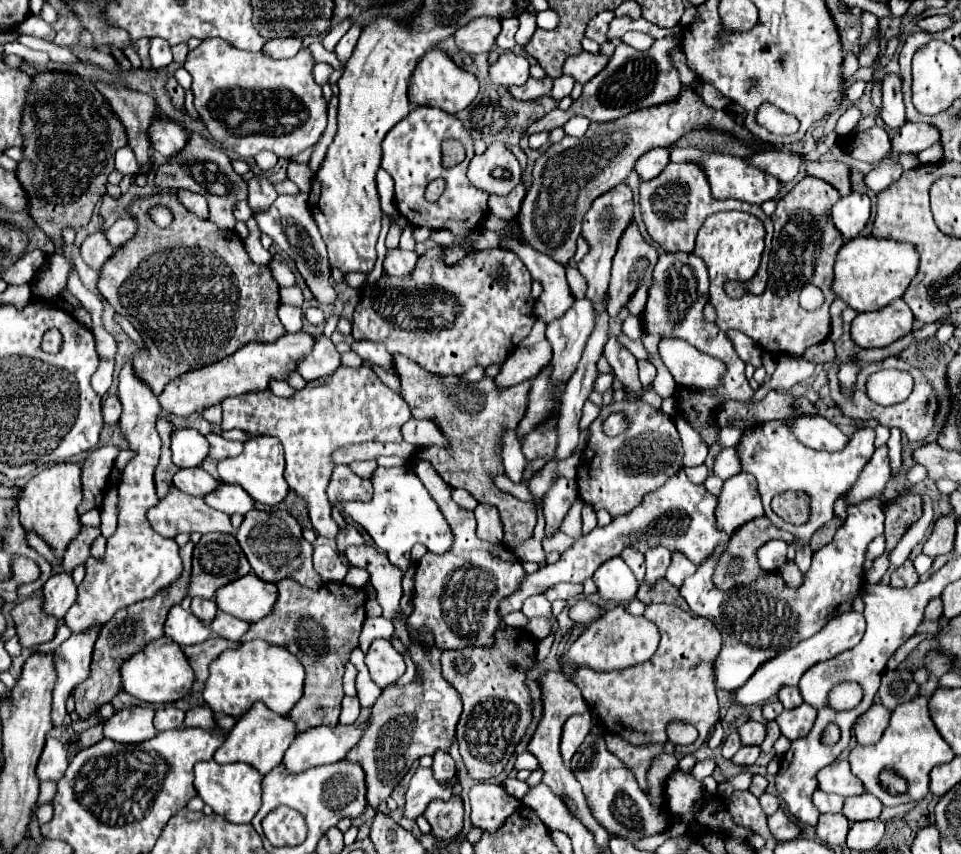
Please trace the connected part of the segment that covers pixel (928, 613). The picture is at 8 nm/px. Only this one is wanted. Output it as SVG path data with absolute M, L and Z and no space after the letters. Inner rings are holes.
M940 597L932 599L926 606L924 612L924 620L936 621L941 618L943 614L943 603Z

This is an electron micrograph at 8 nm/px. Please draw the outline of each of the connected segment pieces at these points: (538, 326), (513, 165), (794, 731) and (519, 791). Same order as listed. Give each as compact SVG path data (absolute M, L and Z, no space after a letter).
M537 319L534 327L532 327L532 331L530 331L530 335L528 335L524 341L520 341L518 347L530 347L530 345L534 345L534 343L538 343L538 341L544 341L544 339L546 339L546 327L547 323Z
M492 143L482 155L470 161L468 179L488 195L508 195L522 181L522 169L502 143Z
M800 705L796 709L790 711L782 711L776 717L776 723L780 725L780 731L784 737L788 737L790 741L800 739L804 735L808 735L808 731L814 725L814 707L810 705Z
M506 779L506 781L502 783L502 787L504 787L512 797L516 797L516 799L522 799L524 793L530 789L528 785L524 785L524 781L518 781L518 779Z

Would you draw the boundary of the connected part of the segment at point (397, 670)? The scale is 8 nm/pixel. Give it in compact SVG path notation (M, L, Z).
M374 639L366 655L366 665L370 669L372 681L384 689L394 683L404 671L404 657L392 647L390 639Z

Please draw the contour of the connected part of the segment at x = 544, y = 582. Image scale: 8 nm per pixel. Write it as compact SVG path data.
M678 471L672 479L668 479L662 487L658 487L656 491L648 493L644 497L644 501L632 509L626 515L614 517L610 521L610 525L606 527L594 527L588 537L582 533L581 508L584 502L576 499L574 505L570 507L568 515L562 521L560 531L570 535L574 539L574 545L562 553L562 557L552 563L546 565L542 569L538 569L532 575L526 575L520 581L520 591L514 591L512 595L508 595L508 599L500 601L500 617L506 617L508 613L520 611L522 603L532 597L532 595L542 595L548 587L560 583L560 581L568 581L568 583L582 583L586 577L592 577L594 571L600 567L600 563L618 557L620 551L628 545L634 545L636 549L640 549L642 553L648 547L656 547L656 545L664 545L670 551L682 551L694 565L700 565L708 553L712 553L719 543L728 541L728 536L716 529L715 510L718 504L718 497L708 493L704 485L696 485L692 483L684 471Z

